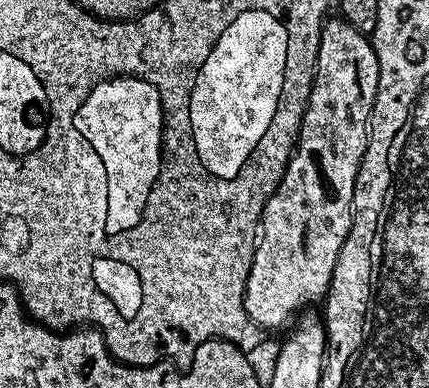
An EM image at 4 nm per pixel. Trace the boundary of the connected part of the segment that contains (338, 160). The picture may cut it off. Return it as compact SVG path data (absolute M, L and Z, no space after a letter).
M341 17L332 18L322 28L318 65L314 67L314 87L310 90L310 99L298 129L298 141L290 155L290 163L274 195L266 201L266 207L262 210L260 237L254 248L252 268L246 281L246 311L250 319L266 332L278 330L281 326L289 327L305 306L323 301L340 256L340 248L344 248L344 240L350 231L354 185L358 166L366 151L370 113L374 110L378 91L378 61L373 41L367 35L356 32L356 28L342 21Z

